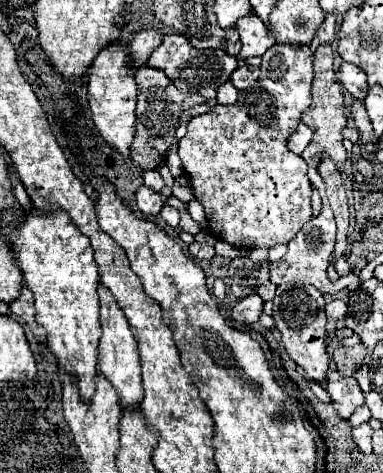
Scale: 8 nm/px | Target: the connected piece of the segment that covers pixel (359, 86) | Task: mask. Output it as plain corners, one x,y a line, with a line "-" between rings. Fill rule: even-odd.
343,63
339,67
339,79
343,87
355,97
355,99
365,99
367,95
367,75
353,63

